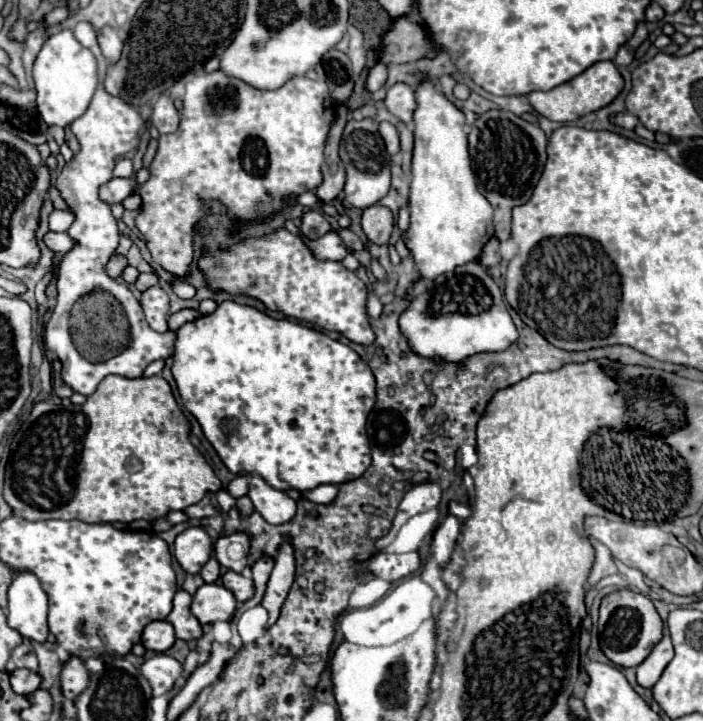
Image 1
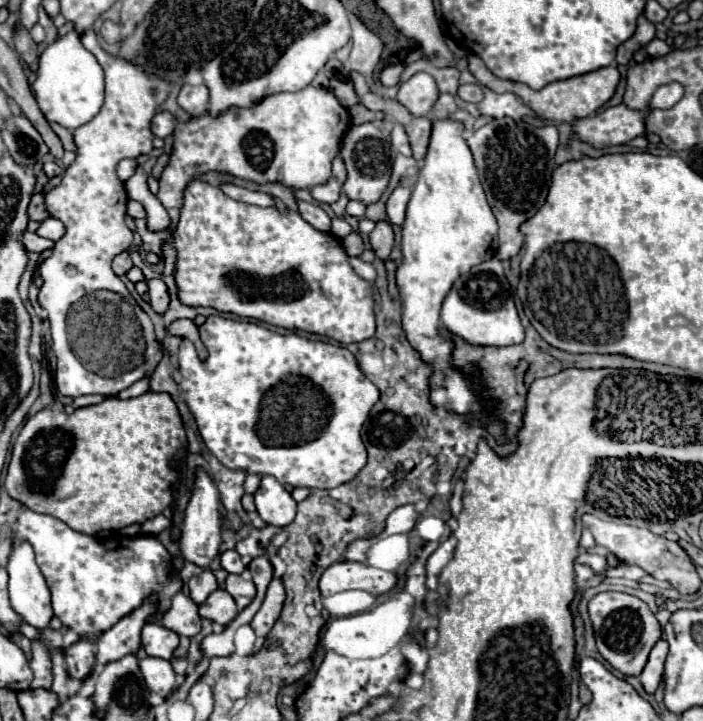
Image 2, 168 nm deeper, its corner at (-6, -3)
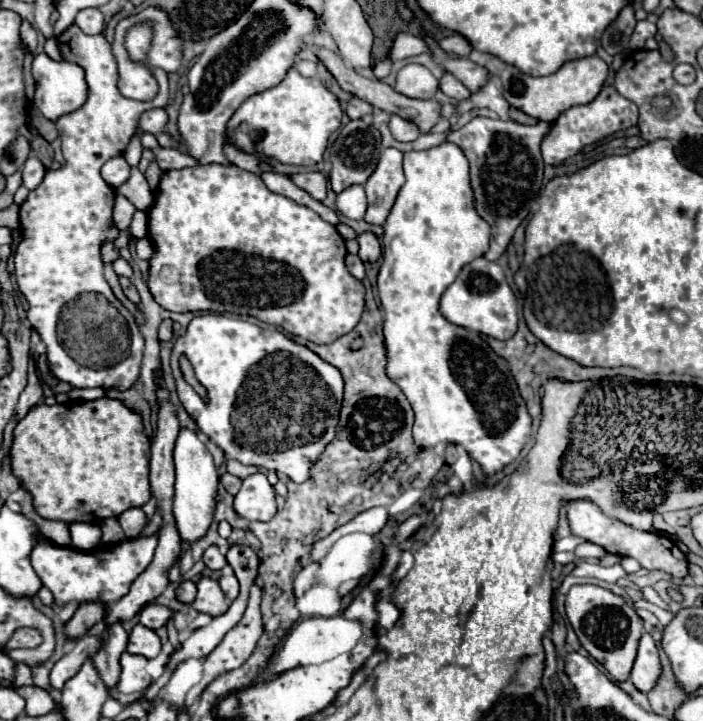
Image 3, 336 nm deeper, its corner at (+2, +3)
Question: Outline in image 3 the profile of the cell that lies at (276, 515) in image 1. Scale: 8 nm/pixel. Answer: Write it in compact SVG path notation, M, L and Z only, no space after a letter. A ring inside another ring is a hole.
M254 473L244 479L242 489L234 497L234 509L250 521L268 521L276 515L276 491L264 473Z

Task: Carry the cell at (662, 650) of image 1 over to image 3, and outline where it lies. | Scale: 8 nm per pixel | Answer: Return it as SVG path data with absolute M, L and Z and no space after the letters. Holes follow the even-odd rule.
M644 633L638 647L638 657L630 673L630 681L636 685L636 689L640 689L642 693L648 693L654 687L658 675L660 675L658 649L654 639L648 633Z

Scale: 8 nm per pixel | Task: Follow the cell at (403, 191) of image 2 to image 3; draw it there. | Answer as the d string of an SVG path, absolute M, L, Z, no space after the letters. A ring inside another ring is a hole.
M386 149L384 155L380 157L376 171L364 185L368 195L368 209L364 219L372 225L382 225L388 219L388 213L402 185L404 185L402 153L398 149Z

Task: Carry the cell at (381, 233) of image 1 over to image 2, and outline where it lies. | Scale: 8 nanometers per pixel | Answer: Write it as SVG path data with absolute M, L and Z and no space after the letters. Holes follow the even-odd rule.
M386 221L376 223L376 229L370 233L370 245L378 259L386 261L390 257L390 251L394 245L394 231L392 231L390 223L386 223Z

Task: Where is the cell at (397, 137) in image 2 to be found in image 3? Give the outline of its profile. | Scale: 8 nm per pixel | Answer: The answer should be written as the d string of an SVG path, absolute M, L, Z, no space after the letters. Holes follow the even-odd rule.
M392 115L390 119L390 131L392 131L392 137L396 141L402 141L402 143L408 143L408 141L414 141L420 133L418 129L414 127L414 123L398 117L398 115Z

